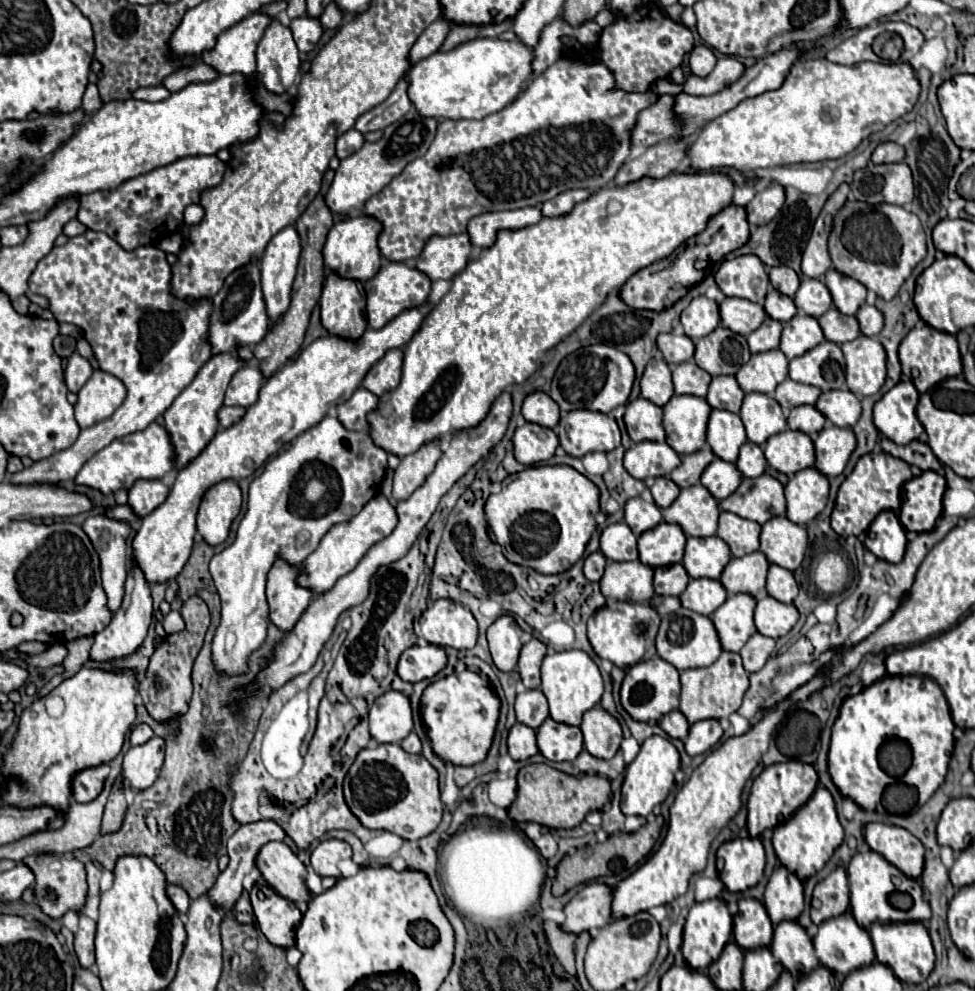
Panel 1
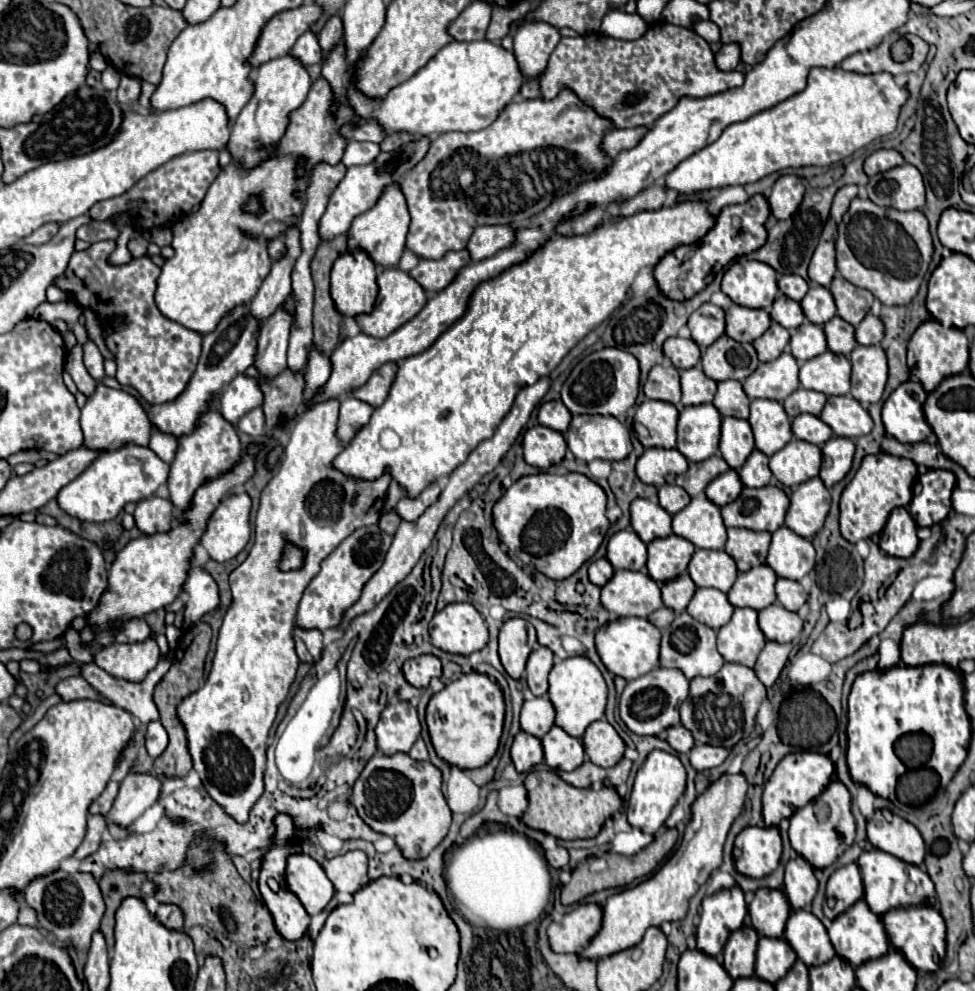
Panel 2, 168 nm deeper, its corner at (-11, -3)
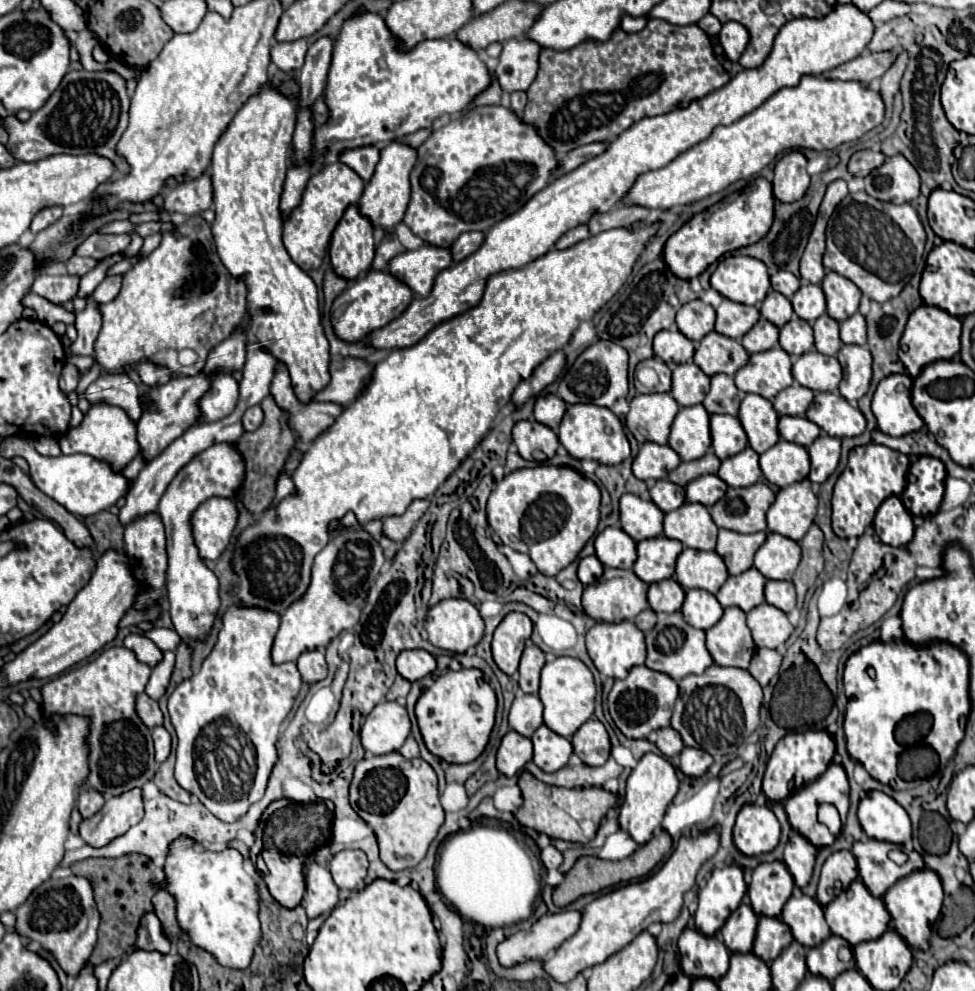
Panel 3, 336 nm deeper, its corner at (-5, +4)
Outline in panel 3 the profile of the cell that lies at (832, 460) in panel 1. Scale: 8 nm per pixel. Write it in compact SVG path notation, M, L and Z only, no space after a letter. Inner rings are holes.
M822 433L810 447L810 461L812 461L812 469L808 479L812 483L824 483L828 479L828 475L836 469L838 459L840 459L840 441Z

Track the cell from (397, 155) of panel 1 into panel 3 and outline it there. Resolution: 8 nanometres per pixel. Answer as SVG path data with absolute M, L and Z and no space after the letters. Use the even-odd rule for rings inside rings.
M340 161L322 167L308 179L300 205L288 215L284 223L284 247L300 269L308 273L322 265L334 227L338 225L346 207L358 203L362 191L364 191L364 181Z

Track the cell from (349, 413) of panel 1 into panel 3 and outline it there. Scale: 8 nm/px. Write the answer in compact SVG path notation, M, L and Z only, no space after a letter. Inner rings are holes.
M278 365L278 373L272 379L270 395L282 411L288 415L288 427L296 433L298 447L308 449L310 443L326 431L334 419L342 413L336 403L302 403L290 389L290 379L286 377L286 365Z

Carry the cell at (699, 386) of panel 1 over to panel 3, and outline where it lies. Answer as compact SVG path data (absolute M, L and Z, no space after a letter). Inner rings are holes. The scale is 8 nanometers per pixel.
M694 361L674 367L670 395L676 399L680 407L692 407L702 403L708 387L710 387L710 377Z

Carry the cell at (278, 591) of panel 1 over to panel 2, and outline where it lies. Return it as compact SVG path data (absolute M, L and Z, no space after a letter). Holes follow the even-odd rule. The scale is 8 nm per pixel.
M294 626L294 634L292 634L294 642L296 642L296 654L302 662L316 662L322 654L322 632L320 630L300 630L298 626Z

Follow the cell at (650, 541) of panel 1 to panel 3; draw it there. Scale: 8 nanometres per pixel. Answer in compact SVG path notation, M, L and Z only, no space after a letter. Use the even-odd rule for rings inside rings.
M664 535L638 541L636 543L638 559L634 563L636 575L648 585L674 577L676 557L680 555L682 547L684 547L682 543L668 539Z

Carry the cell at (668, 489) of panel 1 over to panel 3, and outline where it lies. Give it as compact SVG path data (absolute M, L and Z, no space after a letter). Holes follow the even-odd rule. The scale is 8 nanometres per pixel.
M668 479L656 481L656 485L650 489L650 497L664 513L684 505L684 489L676 483L670 483Z

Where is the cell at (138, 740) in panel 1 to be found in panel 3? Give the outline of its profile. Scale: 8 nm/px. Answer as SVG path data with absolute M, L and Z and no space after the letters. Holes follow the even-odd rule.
M156 727L152 731L152 739L154 739L154 747L156 747L156 761L164 763L166 757L170 755L170 733L164 727Z

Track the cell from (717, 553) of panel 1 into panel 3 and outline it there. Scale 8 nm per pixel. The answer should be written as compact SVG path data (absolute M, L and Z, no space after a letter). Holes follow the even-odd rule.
M684 549L678 555L674 579L682 589L704 589L716 595L728 577L726 565L716 551Z

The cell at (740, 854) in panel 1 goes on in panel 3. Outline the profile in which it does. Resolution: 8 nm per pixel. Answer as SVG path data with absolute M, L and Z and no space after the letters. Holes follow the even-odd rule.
M746 803L740 809L740 813L736 817L736 825L734 825L734 843L744 855L768 853L778 845L778 839L780 839L780 823L768 805L758 807L754 803Z

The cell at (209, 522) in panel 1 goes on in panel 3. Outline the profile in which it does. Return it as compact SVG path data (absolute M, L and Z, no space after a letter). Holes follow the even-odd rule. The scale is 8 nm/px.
M208 499L192 515L192 537L200 559L218 559L230 543L238 519L236 503L230 499Z

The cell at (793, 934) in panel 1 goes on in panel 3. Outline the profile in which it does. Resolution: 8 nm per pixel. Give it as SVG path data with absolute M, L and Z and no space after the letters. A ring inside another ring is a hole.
M808 895L790 897L782 909L780 919L792 929L794 939L804 947L816 947L830 935L822 905Z

